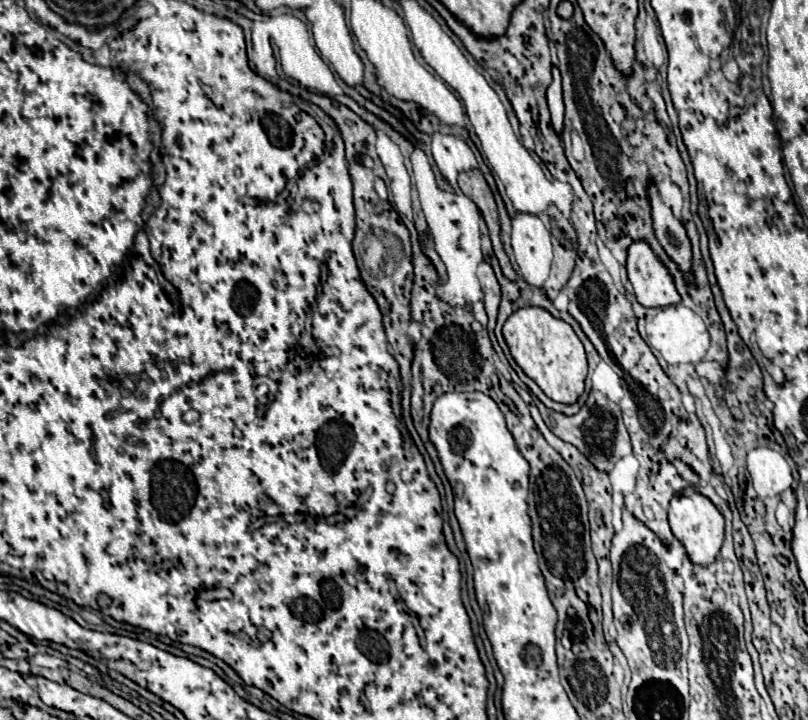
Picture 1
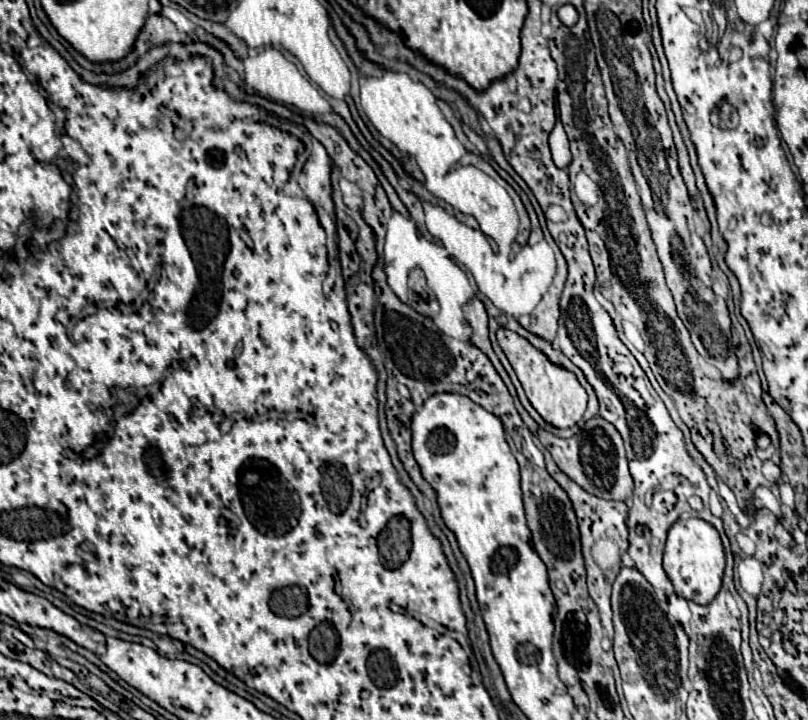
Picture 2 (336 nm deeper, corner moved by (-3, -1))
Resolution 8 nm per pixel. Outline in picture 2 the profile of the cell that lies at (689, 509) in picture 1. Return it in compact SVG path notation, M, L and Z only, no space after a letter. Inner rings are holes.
M679 518L667 534L663 568L677 596L691 600L695 604L709 604L721 588L721 578L725 570L725 554L719 532L705 520Z

